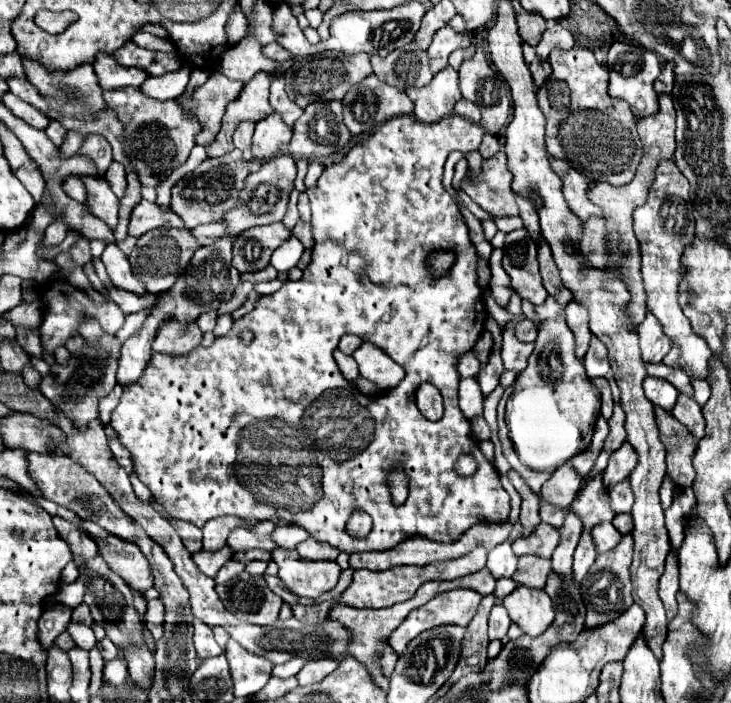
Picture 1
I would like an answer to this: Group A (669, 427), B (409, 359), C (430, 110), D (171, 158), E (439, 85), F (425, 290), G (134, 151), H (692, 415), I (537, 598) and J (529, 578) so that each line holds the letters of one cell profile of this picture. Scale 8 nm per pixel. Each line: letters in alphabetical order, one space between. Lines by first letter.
A
B F
C E
D G
H
I
J

